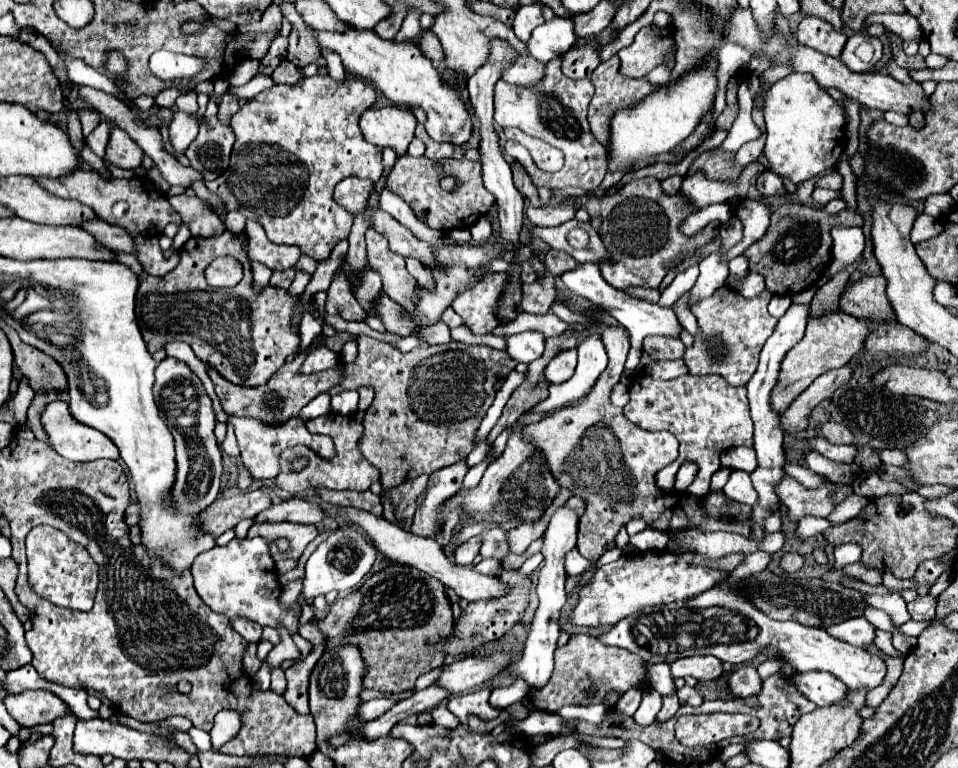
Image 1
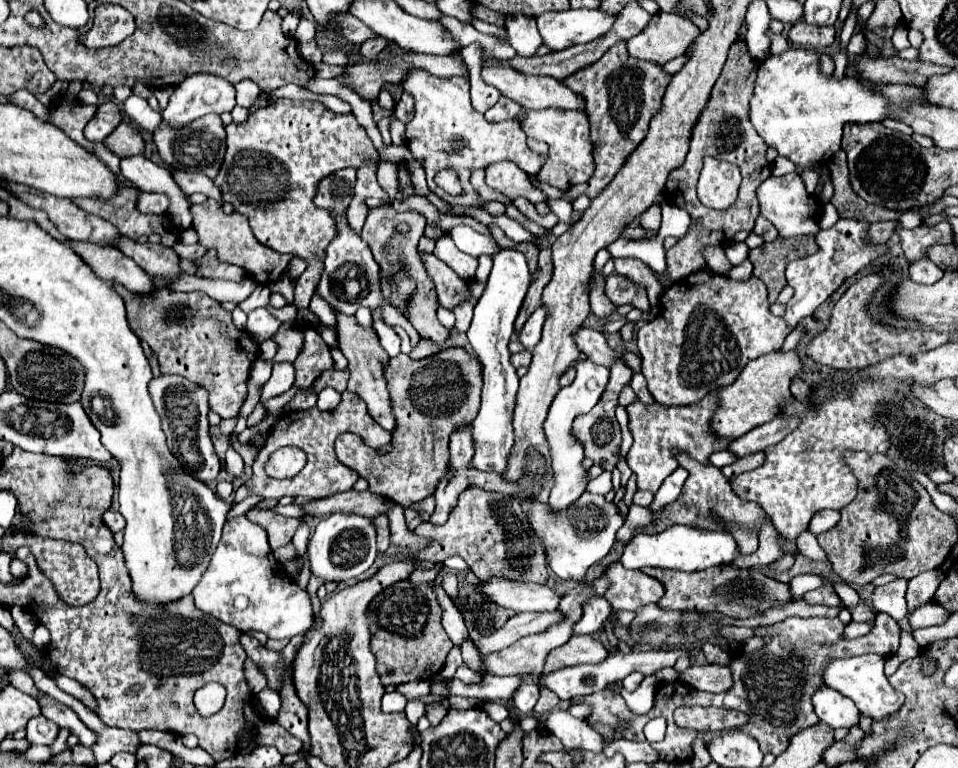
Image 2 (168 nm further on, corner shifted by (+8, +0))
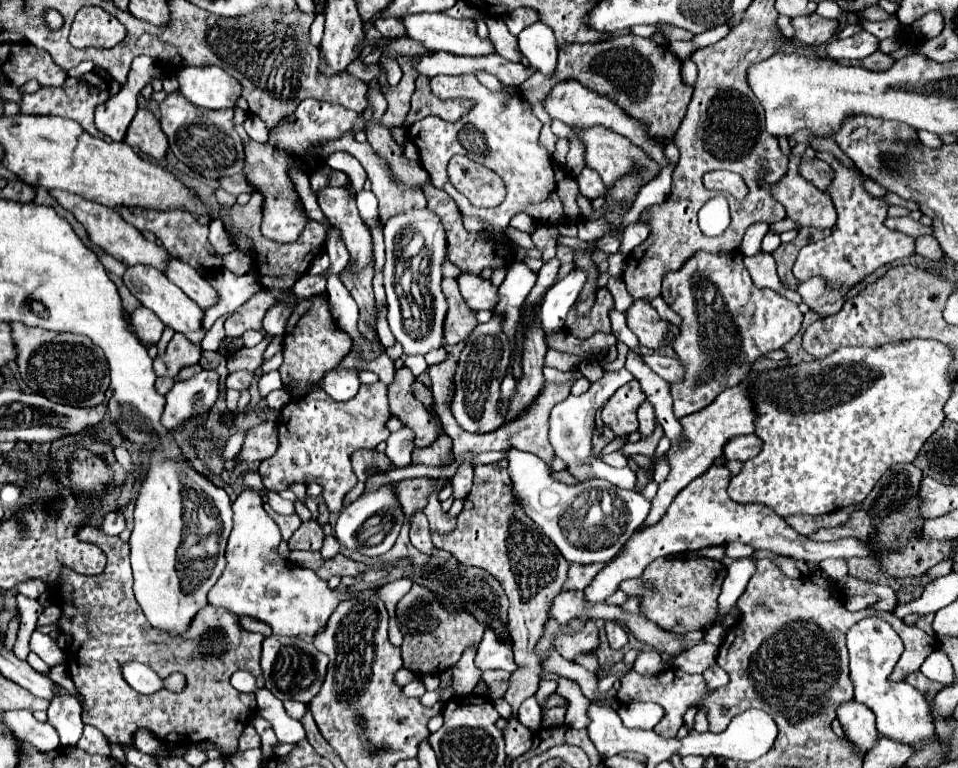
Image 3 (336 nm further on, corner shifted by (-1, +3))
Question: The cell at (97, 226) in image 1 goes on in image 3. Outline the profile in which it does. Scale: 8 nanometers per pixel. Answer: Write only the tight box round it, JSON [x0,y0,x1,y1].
[164,255,216,309]

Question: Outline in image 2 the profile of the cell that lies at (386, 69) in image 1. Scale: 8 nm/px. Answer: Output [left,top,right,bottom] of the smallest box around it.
[403,70,545,208]

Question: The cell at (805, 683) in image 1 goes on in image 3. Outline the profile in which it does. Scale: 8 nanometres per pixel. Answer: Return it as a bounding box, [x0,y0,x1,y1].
[836,701,878,751]

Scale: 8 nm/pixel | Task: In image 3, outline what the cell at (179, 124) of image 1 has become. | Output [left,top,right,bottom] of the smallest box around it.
[176,67,247,125]

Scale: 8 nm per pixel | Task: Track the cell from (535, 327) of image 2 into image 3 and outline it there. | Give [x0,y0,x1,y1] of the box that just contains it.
[540,271,586,333]

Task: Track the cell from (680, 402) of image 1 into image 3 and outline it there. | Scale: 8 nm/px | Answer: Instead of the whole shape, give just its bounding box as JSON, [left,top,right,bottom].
[654,457,670,483]

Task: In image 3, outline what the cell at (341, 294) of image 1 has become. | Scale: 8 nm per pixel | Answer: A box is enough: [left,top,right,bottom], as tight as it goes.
[388,367,438,447]

